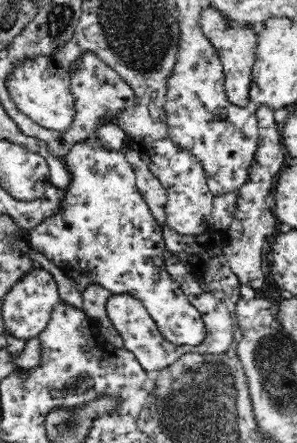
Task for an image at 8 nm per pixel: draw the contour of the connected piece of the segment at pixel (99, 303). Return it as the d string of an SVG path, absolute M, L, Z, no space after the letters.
M93 285L90 288L85 287L85 291L82 293L85 313L95 320L102 334L111 344L117 348L123 346L121 335L117 332L114 325L111 324L105 312L105 304L112 295L111 291L101 286Z

